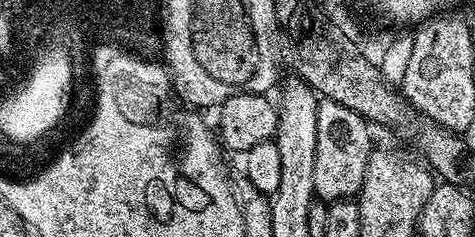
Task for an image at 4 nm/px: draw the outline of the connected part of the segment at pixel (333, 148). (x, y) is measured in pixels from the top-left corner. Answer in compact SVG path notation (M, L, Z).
M319 100L316 111L316 168L312 183L314 184L314 196L323 203L341 201L343 199L357 198L364 183L364 171L368 171L368 159L376 148L376 142L370 138L372 126L356 111L348 111L348 107L340 107L340 103Z

